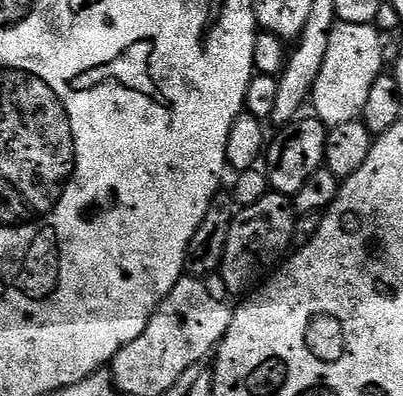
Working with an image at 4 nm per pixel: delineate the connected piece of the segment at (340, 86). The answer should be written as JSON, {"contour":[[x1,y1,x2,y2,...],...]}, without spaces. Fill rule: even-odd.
{"contour":[[340,21,332,28,327,57,311,98,314,114,328,128,353,122,364,114,369,91,384,68,381,40,380,30,373,25]]}

